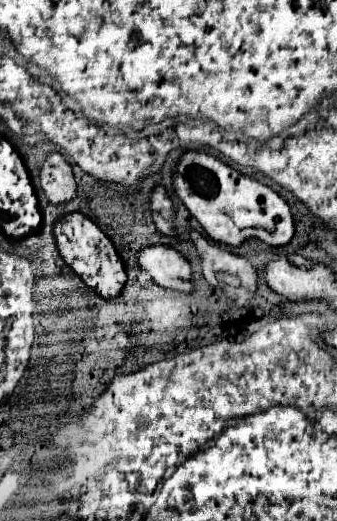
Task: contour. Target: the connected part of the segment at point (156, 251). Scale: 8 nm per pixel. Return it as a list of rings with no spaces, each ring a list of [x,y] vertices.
[[[166,244],[146,246],[136,256],[138,266],[150,274],[150,278],[164,288],[178,292],[192,292],[192,268],[186,258]]]

